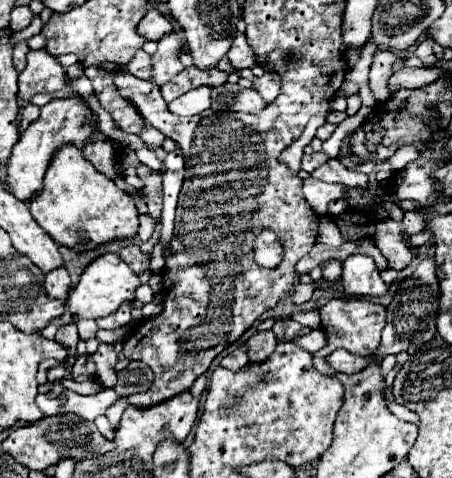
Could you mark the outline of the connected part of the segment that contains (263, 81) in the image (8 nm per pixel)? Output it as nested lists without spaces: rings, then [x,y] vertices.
[[[266,72],[264,76],[254,80],[252,88],[264,98],[264,102],[270,104],[278,96],[278,92],[280,92],[280,76],[276,72]]]

